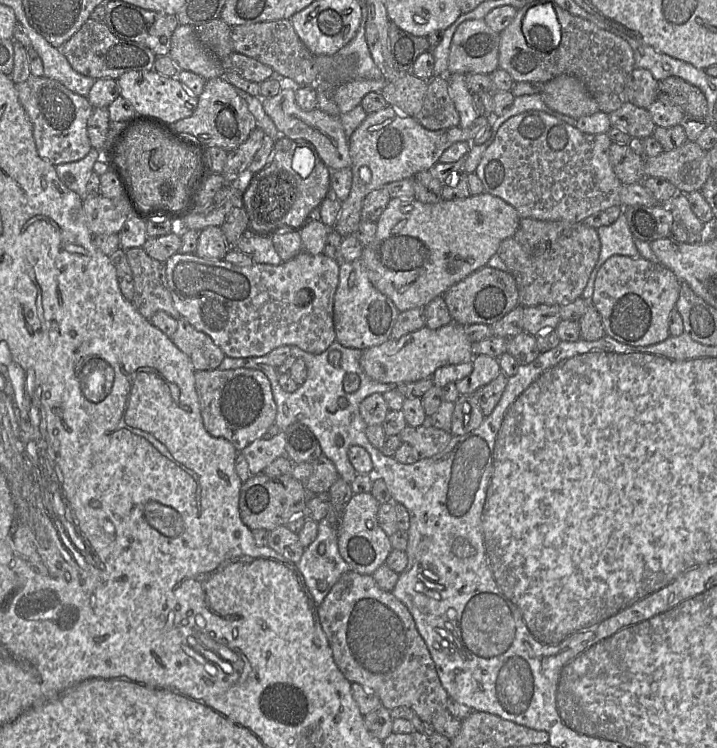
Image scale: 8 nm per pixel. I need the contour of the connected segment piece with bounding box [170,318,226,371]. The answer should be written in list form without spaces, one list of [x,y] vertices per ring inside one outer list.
[[[184,318],[177,319],[177,323],[176,332],[170,339],[187,354],[193,369],[195,371],[217,369],[226,356],[224,352],[207,334],[195,329]]]

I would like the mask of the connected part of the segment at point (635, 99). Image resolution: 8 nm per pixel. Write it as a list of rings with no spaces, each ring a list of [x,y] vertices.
[[[634,68],[624,88],[626,102],[648,109],[657,100],[658,83],[649,70]]]

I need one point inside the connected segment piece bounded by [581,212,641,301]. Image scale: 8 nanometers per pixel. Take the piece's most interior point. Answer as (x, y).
(616, 239)

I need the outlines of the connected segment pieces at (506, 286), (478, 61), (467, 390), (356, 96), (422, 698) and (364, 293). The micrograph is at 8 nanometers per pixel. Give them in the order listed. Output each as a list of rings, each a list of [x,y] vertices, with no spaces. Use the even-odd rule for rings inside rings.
[[[488,265],[474,271],[463,280],[451,286],[443,294],[452,321],[460,325],[492,325],[519,304],[518,288],[508,271],[501,271]]]
[[[484,19],[462,22],[454,33],[448,57],[447,74],[491,74],[499,68],[500,33],[494,32]]]
[[[489,355],[474,356],[472,364],[472,372],[456,382],[456,388],[460,395],[472,395],[477,389],[488,384],[501,373],[498,358]]]
[[[384,78],[353,79],[338,84],[332,89],[332,99],[337,104],[341,113],[347,113],[358,106],[363,97],[370,92],[380,92],[387,84]]]
[[[352,570],[342,574],[318,605],[318,617],[339,670],[350,683],[359,683],[378,696],[383,707],[389,711],[408,707],[427,723],[431,723],[436,714],[447,709],[448,693],[440,682],[435,663],[412,614],[392,592],[381,589],[372,575]]]
[[[360,260],[340,262],[339,284],[334,295],[333,321],[336,340],[344,347],[365,350],[391,337],[399,315],[394,303],[370,282]]]

